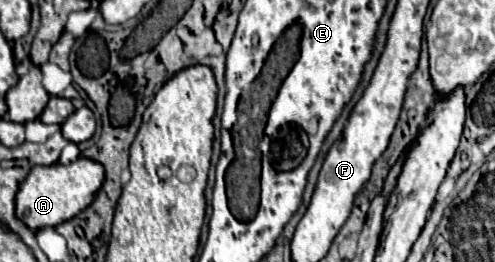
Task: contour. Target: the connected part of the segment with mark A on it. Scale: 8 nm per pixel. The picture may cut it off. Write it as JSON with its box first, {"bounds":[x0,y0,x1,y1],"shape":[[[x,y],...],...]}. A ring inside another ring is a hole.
{"bounds":[16,157,104,231],"shape":[[[78,157],[76,163],[54,163],[54,165],[36,165],[30,175],[20,183],[16,195],[18,217],[34,231],[44,227],[56,227],[84,211],[92,201],[104,181],[104,167],[98,161]]]}

